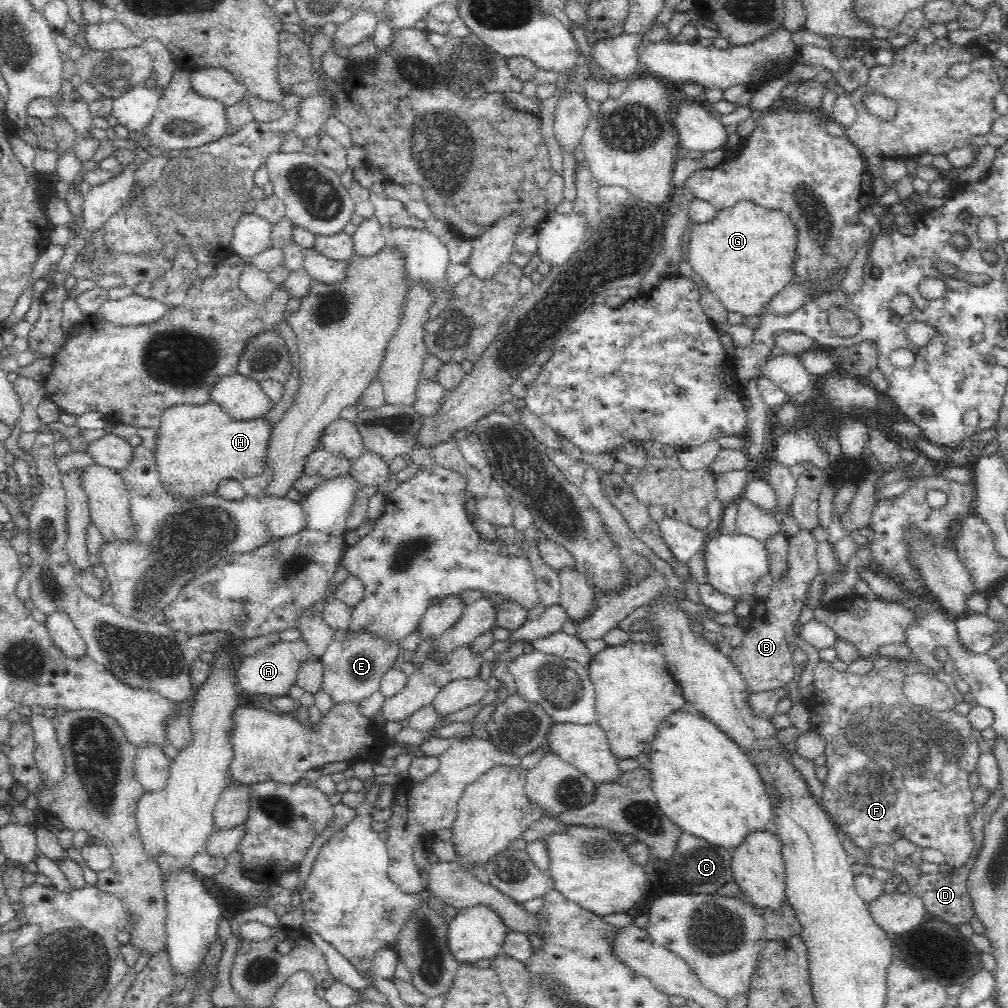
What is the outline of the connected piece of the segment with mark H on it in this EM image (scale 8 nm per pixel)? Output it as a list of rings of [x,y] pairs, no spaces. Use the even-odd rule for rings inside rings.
[[[212,400],[204,404],[176,404],[167,408],[161,416],[161,423],[155,440],[155,457],[160,481],[168,486],[168,493],[172,497],[179,495],[200,497],[205,493],[216,493],[218,485],[225,479],[235,479],[242,482],[248,477],[260,474],[266,467],[267,450],[272,427],[264,416],[252,420],[236,420],[230,418],[226,411]]]

